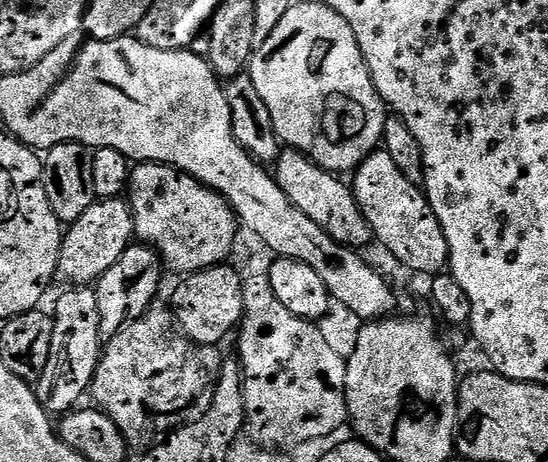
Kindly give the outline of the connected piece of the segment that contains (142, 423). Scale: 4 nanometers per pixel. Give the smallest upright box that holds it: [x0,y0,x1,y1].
[91,306,225,446]

